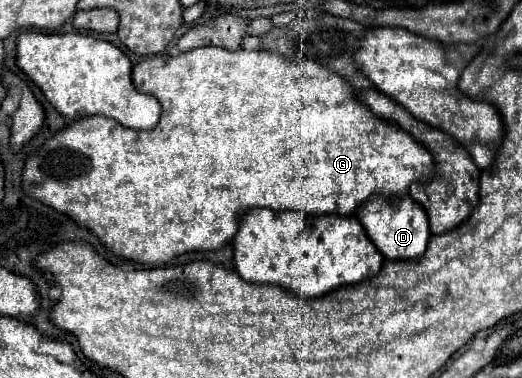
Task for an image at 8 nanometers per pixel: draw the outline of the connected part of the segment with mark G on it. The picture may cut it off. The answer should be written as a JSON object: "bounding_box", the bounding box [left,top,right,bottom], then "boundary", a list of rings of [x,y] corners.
{"bounding_box":[22,47,432,265],"boundary":[[[200,47],[200,49],[180,53],[176,57],[170,57],[170,55],[144,57],[140,63],[134,65],[132,79],[138,91],[154,95],[162,105],[162,119],[152,131],[146,131],[146,133],[130,131],[122,127],[120,123],[102,116],[80,119],[72,123],[68,129],[62,129],[50,141],[46,141],[26,161],[24,179],[22,179],[24,191],[28,195],[54,207],[60,213],[70,215],[74,221],[82,223],[94,235],[98,235],[106,247],[110,247],[116,255],[124,259],[160,265],[160,263],[166,263],[170,257],[182,255],[188,251],[220,249],[222,245],[230,243],[232,237],[236,235],[240,217],[244,217],[254,207],[266,207],[266,209],[276,209],[276,211],[296,209],[296,211],[304,211],[310,215],[334,213],[340,217],[350,217],[372,195],[382,195],[386,199],[400,199],[408,195],[408,187],[412,187],[412,183],[428,183],[428,179],[432,179],[432,155],[400,125],[374,115],[370,107],[360,101],[356,89],[348,83],[346,77],[336,75],[334,71],[328,71],[326,67],[320,67],[320,63],[312,59],[290,61],[270,51],[246,51],[246,49],[228,51],[222,47]]]}

